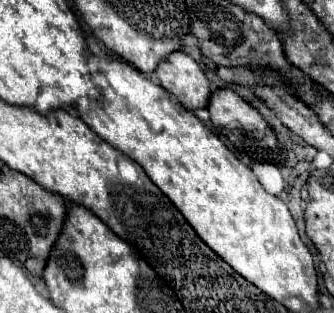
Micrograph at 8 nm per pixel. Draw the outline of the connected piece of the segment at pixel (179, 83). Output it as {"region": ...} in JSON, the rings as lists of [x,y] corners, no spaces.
{"region":[[[171,52],[155,70],[159,84],[187,110],[205,108],[209,100],[209,80],[199,64],[185,52]]]}

